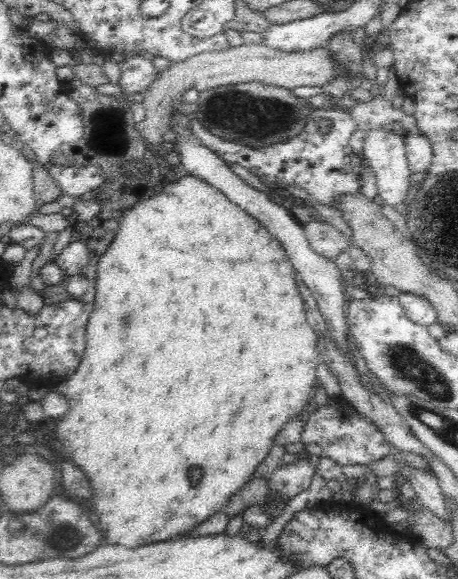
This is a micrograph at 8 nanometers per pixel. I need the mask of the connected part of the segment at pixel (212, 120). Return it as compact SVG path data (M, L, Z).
M251 81L236 85L222 85L205 89L196 101L198 109L192 117L198 118L202 126L214 136L232 141L245 147L262 149L276 143L292 142L302 133L306 118L314 107L294 96L288 88L270 85L261 81Z

